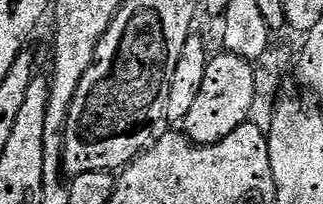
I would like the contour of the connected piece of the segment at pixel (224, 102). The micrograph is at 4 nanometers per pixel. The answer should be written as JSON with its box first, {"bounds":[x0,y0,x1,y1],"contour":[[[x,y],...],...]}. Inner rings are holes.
{"bounds":[181,52,253,146],"contour":[[[221,52],[221,55],[214,55],[210,59],[199,95],[195,96],[194,105],[181,123],[192,144],[209,146],[211,143],[218,143],[247,121],[253,104],[253,67],[248,59],[228,52]]]}

